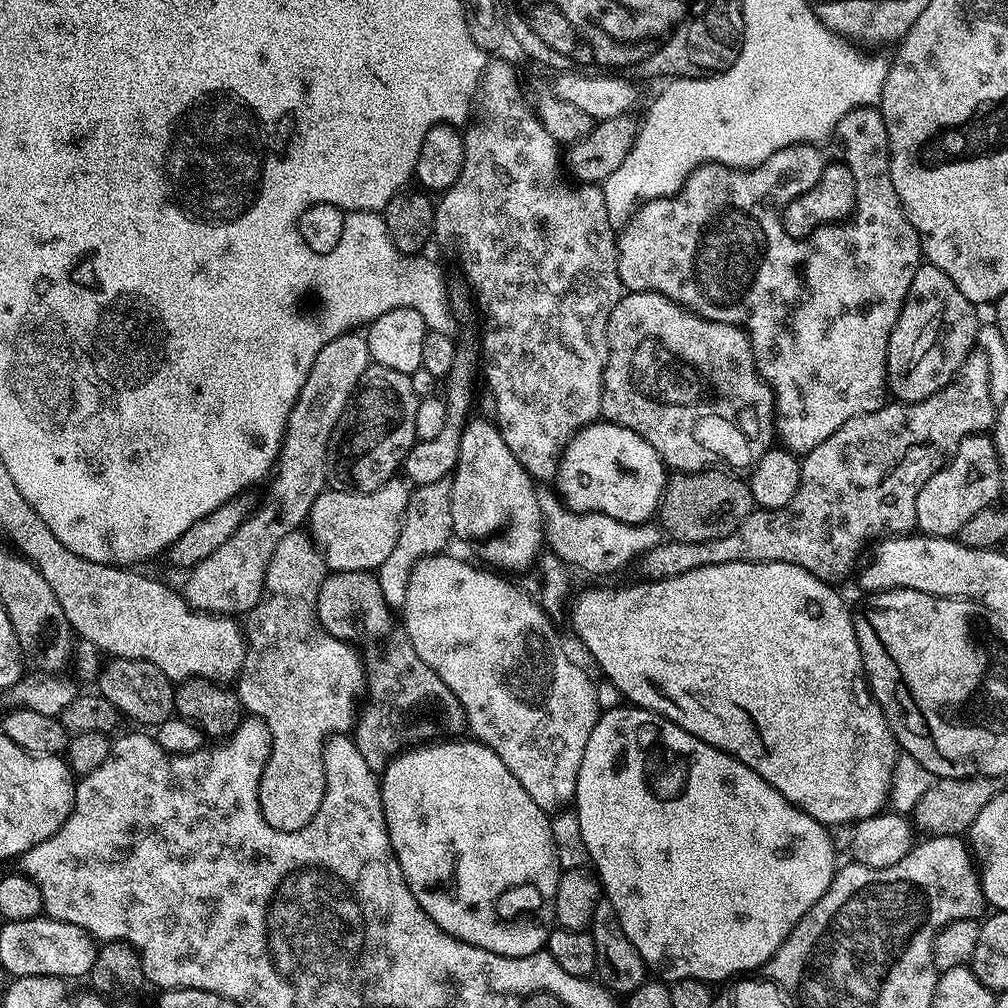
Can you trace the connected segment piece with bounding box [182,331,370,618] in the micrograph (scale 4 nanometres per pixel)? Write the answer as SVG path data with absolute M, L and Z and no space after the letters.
M347 332L318 350L318 358L314 358L314 366L306 374L306 386L302 386L302 394L298 394L298 402L290 410L288 429L274 468L276 478L268 488L264 505L257 512L255 509L210 558L202 558L202 562L191 568L192 577L182 587L182 595L197 612L229 618L239 617L239 612L251 612L264 593L266 566L274 558L274 546L307 521L318 494L325 491L328 475L324 463L330 434L338 426L342 410L346 410L348 399L370 363L367 339L356 335L360 334Z

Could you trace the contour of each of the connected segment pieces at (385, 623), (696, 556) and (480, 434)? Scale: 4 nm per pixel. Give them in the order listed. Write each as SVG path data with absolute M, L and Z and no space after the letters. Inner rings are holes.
M333 572L327 573L328 577L320 584L320 589L314 592L316 606L314 609L315 619L321 628L324 628L335 640L342 640L345 644L359 646L368 644L371 640L380 640L392 628L392 612L384 601L385 589L375 580L372 572Z
M974 350L966 358L964 365L960 367L958 378L953 379L952 383L947 384L942 390L938 390L938 394L930 394L930 398L919 400L913 404L905 404L903 402L888 402L877 412L867 412L861 416L850 418L850 422L846 422L842 426L838 426L838 430L834 430L834 434L830 434L830 438L826 438L826 442L822 442L822 446L814 446L814 450L803 453L800 460L800 485L794 494L794 498L790 498L790 502L781 508L770 508L767 510L754 510L748 517L738 526L738 530L734 530L730 534L726 534L722 538L714 538L706 542L678 542L669 539L662 542L658 546L654 546L639 557L641 577L647 578L649 581L665 580L671 576L678 574L686 574L695 568L702 566L714 566L715 564L725 564L726 562L754 562L761 564L762 562L790 562L794 566L802 566L802 570L806 570L810 574L814 574L819 580L827 580L829 582L837 582L843 576L848 576L852 572L852 567L856 564L856 559L860 556L860 551L873 542L879 541L881 538L891 538L893 536L903 536L911 533L916 528L916 503L918 502L918 490L922 490L922 486L930 477L947 464L952 459L954 453L958 450L958 446L968 436L984 434L995 425L997 404L992 400L990 394L990 374L988 373L988 363L986 362L986 354L979 350Z
M472 418L464 426L456 470L450 477L452 482L450 510L454 514L452 531L457 541L465 540L466 543L472 544L473 550L485 560L481 560L485 565L503 570L505 573L520 572L531 564L533 567L545 547L544 523L538 510L538 494L533 477L511 452L510 446L503 440L499 427L492 420L491 422Z

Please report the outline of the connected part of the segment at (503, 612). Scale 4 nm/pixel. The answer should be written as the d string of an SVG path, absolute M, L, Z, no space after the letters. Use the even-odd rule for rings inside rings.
M448 555L426 556L423 560L416 561L416 564L412 567L408 585L402 594L402 600L404 600L404 632L408 635L405 636L407 643L412 645L413 650L418 654L418 658L422 658L422 662L426 662L426 666L430 666L430 670L434 670L434 674L438 674L438 678L442 678L442 682L446 682L446 686L450 686L450 690L456 695L458 702L464 708L467 731L479 743L485 744L490 750L494 750L494 754L498 754L498 758L502 758L506 770L510 770L510 774L514 774L514 778L518 778L518 782L522 782L522 790L526 790L526 794L530 794L530 798L534 798L534 802L538 802L542 811L549 814L559 813L561 810L567 809L576 799L578 766L582 766L582 754L586 754L586 742L590 742L590 734L594 730L602 711L598 706L596 684L578 665L572 664L571 658L564 653L564 644L560 641L559 634L556 633L557 625L553 623L551 617L533 597L531 600L522 589L515 588L508 580L503 580L503 578L508 578L489 570L487 567L479 566L480 568L475 568L474 565L467 564L466 561L459 560L456 556Z

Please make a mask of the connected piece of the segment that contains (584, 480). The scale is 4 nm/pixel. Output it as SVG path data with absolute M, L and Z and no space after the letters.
M607 422L588 424L568 441L559 454L554 477L554 487L567 511L597 512L627 524L643 524L657 515L665 483L666 466L661 462L658 450L654 450L646 438L634 434L634 430L626 430L626 426Z

